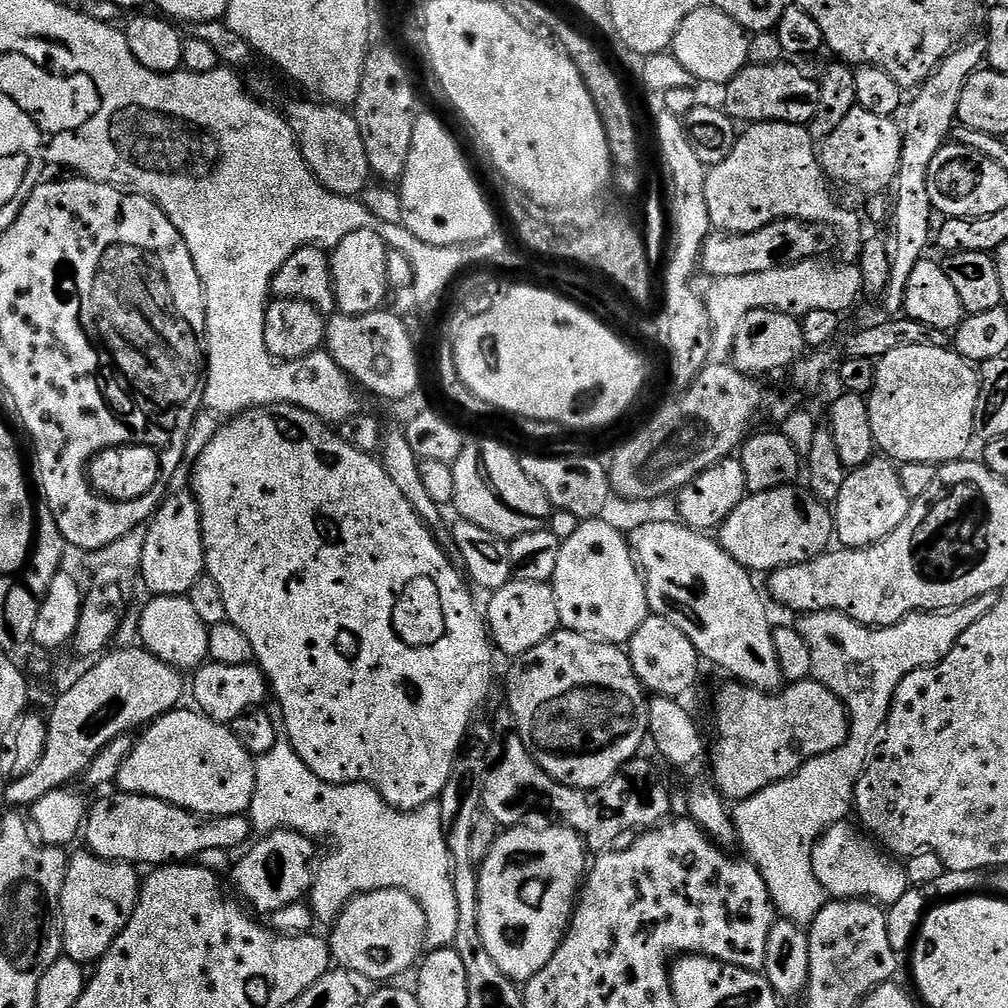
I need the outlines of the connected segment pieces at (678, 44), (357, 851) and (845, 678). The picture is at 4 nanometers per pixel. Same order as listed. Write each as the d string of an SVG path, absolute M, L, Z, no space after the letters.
M701 6L684 19L682 26L678 26L670 52L700 82L724 86L748 64L749 39L749 33L734 22L734 18L722 14L717 8Z
M278 738L270 754L262 754L255 761L256 781L253 800L246 813L257 833L277 832L279 828L289 828L303 836L319 838L328 836L332 843L332 853L324 860L324 888L313 887L310 893L310 907L321 925L331 926L342 914L342 910L356 896L363 892L401 888L422 906L428 919L429 949L447 948L455 942L458 925L458 903L452 881L453 863L448 852L446 838L443 837L442 814L436 802L421 804L417 812L400 812L399 807L387 804L376 788L369 784L331 784L306 766L287 738Z
M991 592L957 608L949 608L946 612L911 612L906 619L885 628L869 628L866 624L851 620L844 612L805 612L797 619L800 621L795 621L794 627L802 634L802 638L806 638L810 646L811 679L822 682L822 686L829 688L844 703L844 709L850 719L848 737L842 746L838 746L838 750L806 762L793 776L766 786L766 790L739 801L731 809L739 847L742 846L748 851L745 852L747 859L751 860L762 874L770 890L770 898L783 919L807 926L812 924L814 918L818 918L818 914L824 909L826 893L822 882L818 882L818 878L814 878L812 873L812 851L817 840L832 825L841 823L847 817L844 815L853 811L856 781L863 774L870 759L870 749L888 720L888 711L902 678L906 678L914 670L937 664L946 654L950 654L954 642L958 642L958 638L962 638L962 634L966 634L966 630L970 630L970 626L974 626L978 618L994 610L996 597L997 593Z

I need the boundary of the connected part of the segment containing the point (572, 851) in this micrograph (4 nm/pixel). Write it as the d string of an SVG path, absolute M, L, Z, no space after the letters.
M553 825L542 830L529 826L505 829L497 835L494 846L478 868L478 930L498 970L517 982L534 978L534 974L538 974L538 970L542 970L558 950L568 931L588 868L588 850L583 837L572 828Z

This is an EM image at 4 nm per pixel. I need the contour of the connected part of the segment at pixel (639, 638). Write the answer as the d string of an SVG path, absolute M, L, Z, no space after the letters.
M647 616L642 626L638 626L638 630L634 630L628 639L626 651L640 683L649 693L657 696L684 698L700 676L702 657L694 642L690 642L690 638L686 638L674 622L666 622L666 618L661 616Z

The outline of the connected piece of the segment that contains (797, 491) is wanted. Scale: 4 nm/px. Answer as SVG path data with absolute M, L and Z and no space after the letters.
M800 486L775 488L769 492L754 492L745 496L734 514L730 514L730 518L726 518L726 522L718 529L718 543L724 547L726 554L730 554L734 562L753 574L771 574L777 568L785 568L787 564L801 564L812 560L829 551L831 544L828 543L833 543L833 540L834 516L829 505L823 500L817 500L811 492Z

